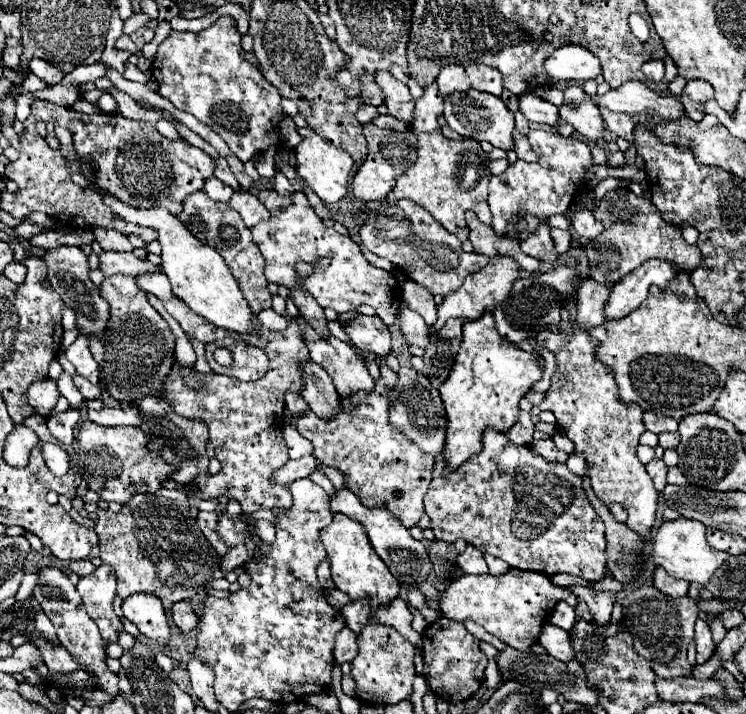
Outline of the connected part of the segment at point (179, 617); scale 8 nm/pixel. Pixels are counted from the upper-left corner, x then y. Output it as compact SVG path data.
M188 601L174 603L170 613L172 613L174 627L178 627L182 633L190 633L192 629L196 629L196 613Z

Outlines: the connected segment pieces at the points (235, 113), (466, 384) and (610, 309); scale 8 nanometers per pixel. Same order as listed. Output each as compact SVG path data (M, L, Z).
M224 15L200 33L172 31L154 57L152 75L164 99L212 127L230 151L246 163L256 153L280 145L280 133L272 129L272 117L282 111L282 97L256 67L240 57L240 49L240 33L234 29L232 17Z
M492 313L464 323L462 333L464 339L452 371L438 387L448 419L446 443L440 455L446 463L446 471L458 469L468 457L480 453L486 427L506 433L518 421L518 401L536 381L542 379L542 365L532 353L526 353L514 347L514 343L500 339Z
M660 259L646 261L612 287L604 307L604 317L606 319L626 317L634 309L638 309L640 303L646 299L650 285L656 283L660 289L664 289L672 279L676 279L676 271L672 269L672 265Z

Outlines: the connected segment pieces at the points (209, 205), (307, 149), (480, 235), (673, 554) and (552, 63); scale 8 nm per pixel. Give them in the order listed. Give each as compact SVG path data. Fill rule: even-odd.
M196 191L184 201L184 209L178 215L178 219L182 223L186 223L192 231L192 235L196 235L204 245L214 247L224 257L234 279L238 279L242 295L248 301L254 315L272 307L272 295L268 291L268 281L264 277L264 257L260 255L256 243L252 241L252 233L240 219L238 211L234 211L228 203L216 203L216 201L208 199L208 195L204 191Z
M300 127L298 133L302 135L302 143L294 149L296 151L296 171L308 183L308 187L324 201L336 203L348 193L348 179L350 179L350 163L352 157L344 153L344 149L326 143L320 135L310 131L310 127Z
M468 211L468 229L470 229L470 241L472 241L476 253L486 255L486 257L510 255L528 273L534 273L540 269L540 261L532 259L530 255L524 255L524 251L520 251L520 245L516 239L510 239L510 237L506 239L506 235L498 235L490 225L480 223L472 211Z
M674 519L674 521L664 521L654 539L652 539L652 559L656 565L664 567L672 577L676 579L686 579L686 581L696 581L706 585L714 571L728 561L730 555L716 551L714 547L708 545L706 541L706 527L702 523L696 523L692 519Z
M564 45L546 59L546 71L560 81L588 81L602 73L602 65L592 51L582 45Z

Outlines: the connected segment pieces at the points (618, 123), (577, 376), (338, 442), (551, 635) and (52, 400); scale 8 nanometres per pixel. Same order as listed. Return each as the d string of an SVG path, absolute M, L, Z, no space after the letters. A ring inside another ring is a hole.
M600 109L602 113L602 119L606 123L606 127L610 131L614 131L618 137L630 141L630 145L634 147L634 119L628 115L628 113L614 113L614 111L608 111L608 109Z
M542 331L536 335L536 343L538 347L552 351L558 363L558 369L550 379L546 399L538 409L554 413L558 427L574 441L574 453L586 459L590 467L588 477L596 497L606 505L622 505L628 513L626 525L646 541L656 519L658 491L636 455L638 437L646 429L642 409L636 407L636 403L620 401L614 371L596 359L598 341L590 333L580 331L580 335L556 335Z
M378 361L378 367L380 379L376 379L372 391L356 391L348 399L340 397L344 407L334 419L318 419L312 411L302 413L296 419L296 429L312 443L312 455L318 461L344 475L346 487L364 507L384 507L392 511L404 527L414 527L424 515L422 499L432 479L434 455L424 453L416 443L404 437L400 429L388 423L388 401L398 383L398 375L384 361Z
M546 623L542 627L538 643L548 651L548 655L552 655L558 661L568 663L572 659L572 643L568 639L568 631L564 631L552 623Z
M44 379L44 381L36 381L28 389L28 403L42 417L50 415L50 411L56 405L56 401L58 401L58 387L56 387L55 380Z

